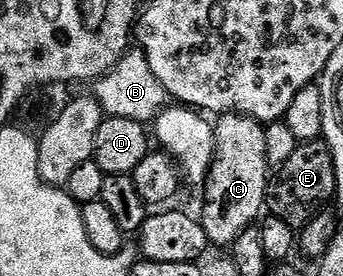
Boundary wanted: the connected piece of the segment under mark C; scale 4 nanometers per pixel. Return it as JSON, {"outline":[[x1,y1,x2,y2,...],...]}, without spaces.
{"outline":[[222,115,215,120,216,158,212,161,212,168,208,170,208,178,202,184,204,212,199,212,198,215,213,248,231,248,245,229,261,218,260,210,265,210,270,168,266,157,264,129,265,124,248,115]]}

